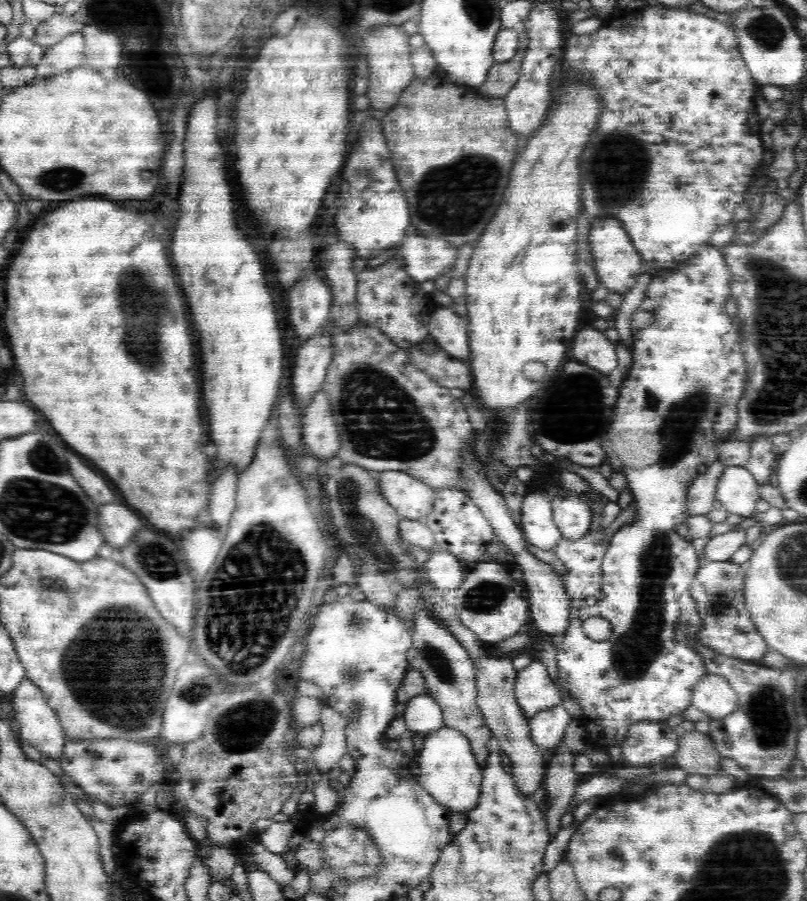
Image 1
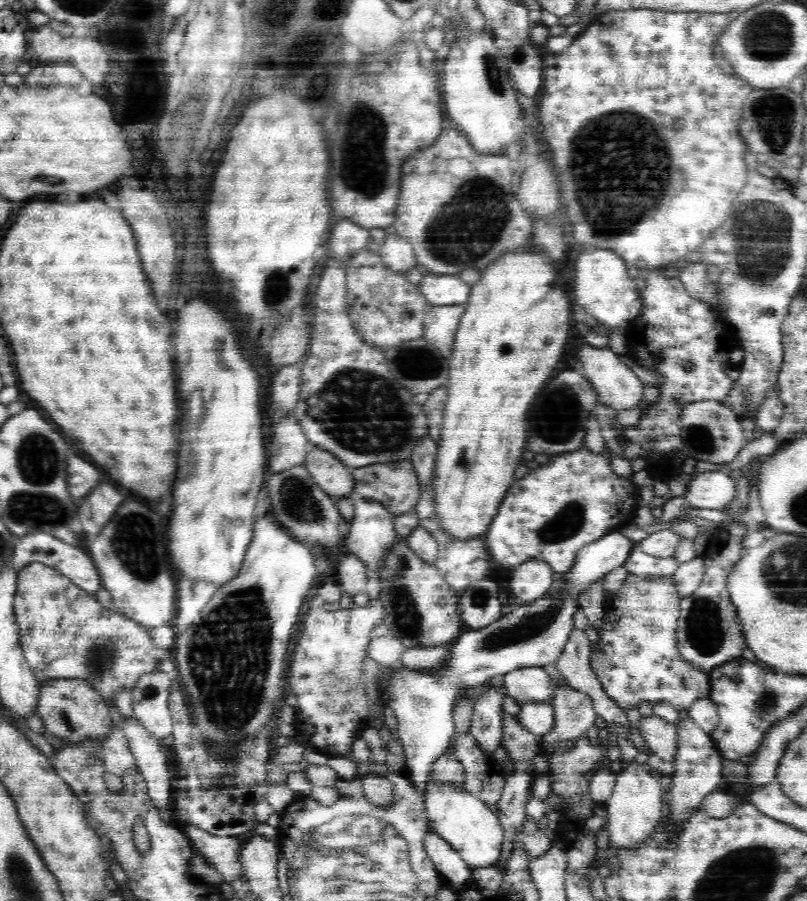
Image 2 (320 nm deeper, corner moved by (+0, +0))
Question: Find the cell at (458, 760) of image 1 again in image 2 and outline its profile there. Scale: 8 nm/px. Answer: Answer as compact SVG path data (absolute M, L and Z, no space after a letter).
M428 780L426 782L426 793L424 794L426 803L426 812L429 822L429 830L436 832L440 838L443 838L466 862L471 870L484 868L496 864L500 858L502 842L504 842L504 827L501 825L499 816L492 812L477 796L468 794L461 786L454 786L451 782L437 782L437 780Z

